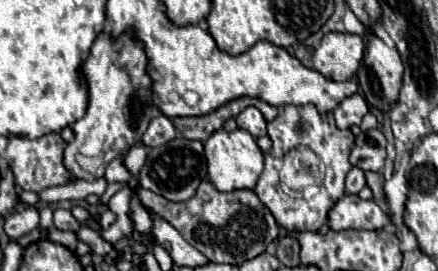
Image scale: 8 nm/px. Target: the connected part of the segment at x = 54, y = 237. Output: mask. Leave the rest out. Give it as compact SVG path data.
M56 228L48 230L48 236L46 238L52 240L52 242L56 242L56 244L62 244L62 246L70 248L72 252L76 250L76 244L78 244L78 238L76 238L74 232L62 232L62 230L56 230Z

